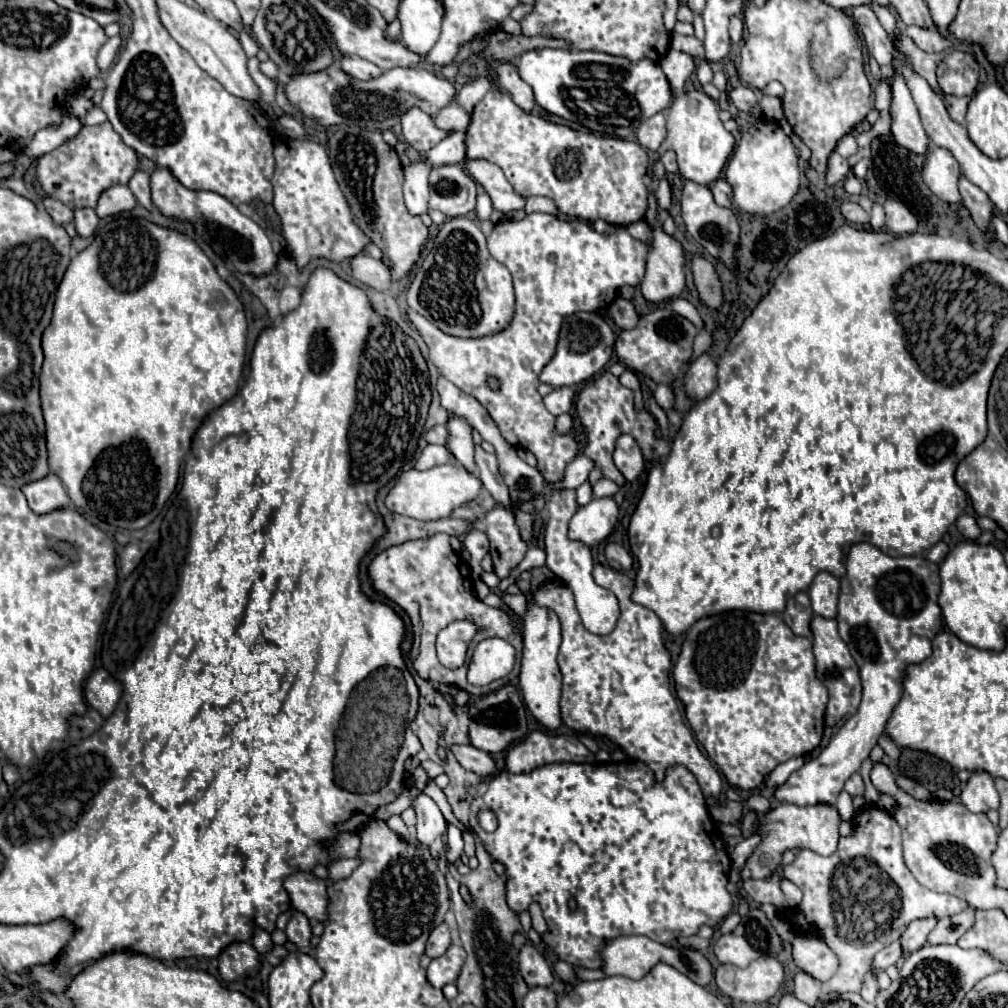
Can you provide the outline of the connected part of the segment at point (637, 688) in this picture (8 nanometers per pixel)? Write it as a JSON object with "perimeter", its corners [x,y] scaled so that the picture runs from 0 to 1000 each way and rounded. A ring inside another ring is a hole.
{"perimeter":[[[591,560],[589,575],[605,583],[615,597],[613,619],[601,631],[591,631],[577,621],[569,591],[562,579],[548,575],[530,589],[532,599],[548,603],[558,619],[558,639],[554,647],[554,661],[558,667],[558,716],[571,726],[603,730],[623,752],[643,758],[651,774],[659,772],[663,760],[681,760],[690,770],[700,794],[708,796],[716,784],[716,772],[712,762],[690,740],[665,687],[663,671],[667,653],[657,635],[657,617],[643,603],[627,597],[629,575],[621,569]]]}

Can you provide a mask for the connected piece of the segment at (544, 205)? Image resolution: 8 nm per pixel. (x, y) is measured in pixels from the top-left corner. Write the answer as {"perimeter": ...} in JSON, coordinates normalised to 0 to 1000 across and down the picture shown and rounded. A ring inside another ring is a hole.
{"perimeter":[[[526,194],[522,198],[522,204],[520,208],[526,212],[526,210],[544,210],[544,212],[554,212],[554,206],[550,204],[550,200],[546,196],[538,196],[538,194]]]}

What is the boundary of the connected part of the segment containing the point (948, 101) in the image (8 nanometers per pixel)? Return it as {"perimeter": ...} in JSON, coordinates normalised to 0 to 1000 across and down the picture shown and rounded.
{"perimeter":[[[937,95],[937,103],[938,103],[938,109],[942,111],[942,117],[950,123],[956,123],[956,113],[958,113],[958,105],[960,105],[962,97],[956,95],[956,97],[948,97],[948,95]]]}

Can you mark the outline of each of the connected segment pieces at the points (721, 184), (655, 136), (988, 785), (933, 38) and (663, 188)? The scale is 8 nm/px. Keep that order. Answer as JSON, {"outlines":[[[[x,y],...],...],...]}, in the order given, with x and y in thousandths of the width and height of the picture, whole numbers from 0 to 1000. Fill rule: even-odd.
{"outlines":[[[[710,179],[704,183],[704,188],[708,192],[708,198],[712,204],[724,204],[726,202],[726,185],[720,181],[720,179]]],[[[649,113],[643,119],[639,119],[635,123],[635,127],[631,129],[631,137],[637,143],[637,147],[653,149],[653,145],[661,137],[661,119],[659,119],[659,113]]],[[[964,766],[964,772],[960,774],[952,792],[954,792],[954,798],[962,806],[988,804],[990,798],[992,798],[984,770],[980,766]]],[[[901,26],[901,28],[897,28],[897,32],[917,52],[935,52],[935,50],[944,48],[944,40],[937,38],[933,32],[925,32],[925,30],[919,30],[919,28],[913,28],[913,26]]],[[[655,179],[653,188],[651,188],[651,196],[653,196],[653,202],[657,208],[665,206],[665,183],[663,183],[663,179]]]]}

